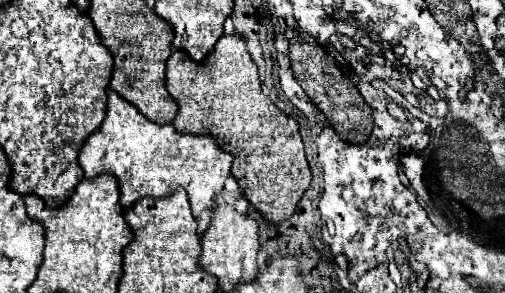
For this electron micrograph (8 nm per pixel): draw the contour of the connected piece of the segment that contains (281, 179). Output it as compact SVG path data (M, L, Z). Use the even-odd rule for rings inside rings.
M224 34L214 50L202 60L194 62L184 50L174 50L168 58L168 92L178 104L178 114L172 124L202 124L200 132L208 132L216 138L224 152L234 156L232 176L244 192L244 198L260 210L260 214L272 222L282 222L290 218L296 210L298 200L310 186L310 168L304 156L304 144L298 132L298 124L290 120L268 96L262 94L258 68L250 58L246 42L240 34Z

